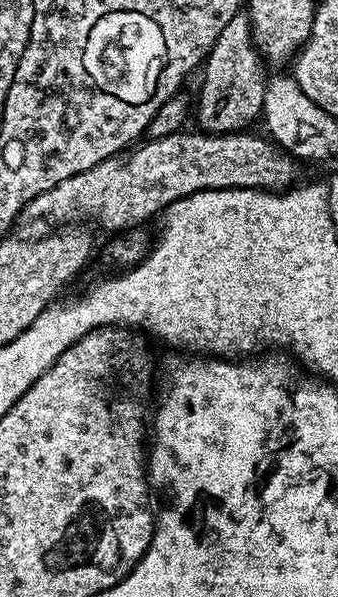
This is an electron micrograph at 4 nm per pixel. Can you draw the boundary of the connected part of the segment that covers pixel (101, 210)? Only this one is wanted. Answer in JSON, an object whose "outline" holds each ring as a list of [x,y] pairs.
{"outline":[[[179,131],[172,135],[143,140],[141,144],[131,148],[125,155],[112,156],[107,161],[101,161],[96,167],[92,167],[80,175],[72,175],[68,179],[64,179],[64,183],[56,183],[56,187],[52,187],[52,191],[44,191],[44,195],[36,195],[36,199],[28,202],[24,210],[25,220],[62,221],[58,223],[95,221],[102,229],[128,231],[146,223],[142,221],[156,216],[157,213],[159,216],[173,201],[179,201],[181,197],[187,197],[205,189],[282,191],[295,184],[294,176],[298,173],[297,167],[299,168],[295,158],[274,144],[269,136],[257,137],[254,131],[241,133],[186,132]]]}

